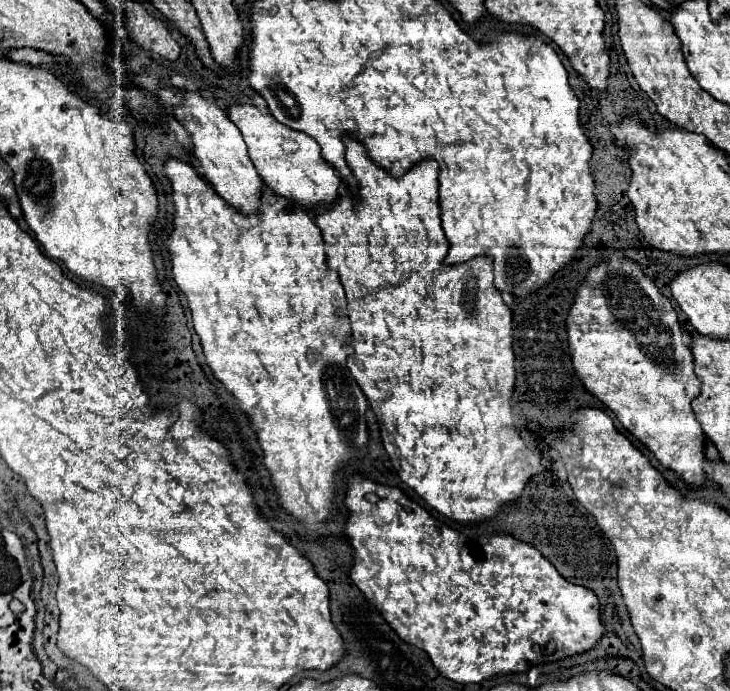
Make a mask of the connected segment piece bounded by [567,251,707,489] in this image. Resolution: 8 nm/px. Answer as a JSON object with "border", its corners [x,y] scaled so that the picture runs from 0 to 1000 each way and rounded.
{"border":[[[840,363],[840,372],[812,386],[793,412],[788,438],[777,459],[777,482],[788,540],[796,546],[807,569],[837,592],[848,612],[873,638],[878,638],[911,679],[927,685],[930,696],[938,696],[947,708],[960,708],[966,702],[963,667],[968,638],[947,592],[947,580],[958,572],[960,551],[949,540],[949,514],[936,496],[936,479],[919,436],[903,424],[897,410],[870,378]]]}

